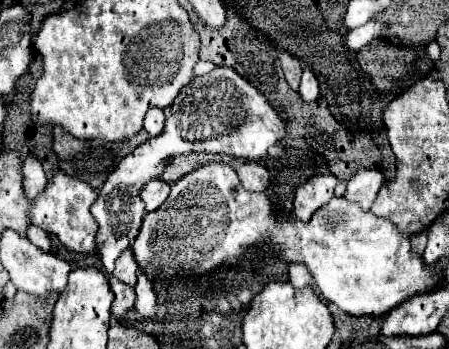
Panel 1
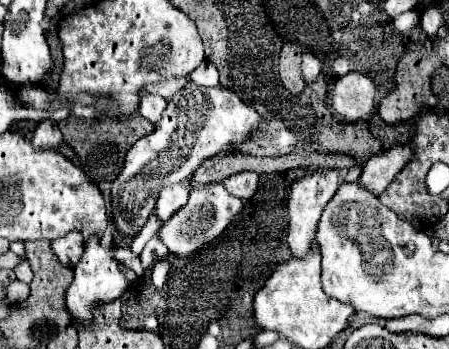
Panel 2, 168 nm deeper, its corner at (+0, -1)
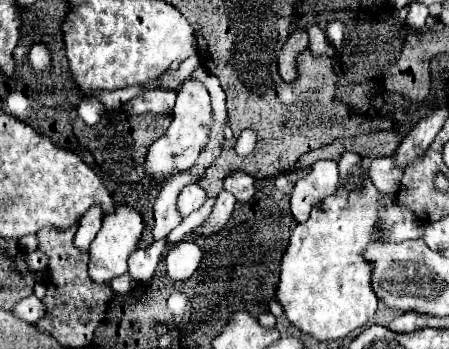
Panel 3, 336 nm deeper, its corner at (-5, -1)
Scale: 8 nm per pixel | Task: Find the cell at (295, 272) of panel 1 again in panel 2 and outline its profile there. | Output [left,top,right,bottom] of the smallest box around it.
[287,170,339,256]

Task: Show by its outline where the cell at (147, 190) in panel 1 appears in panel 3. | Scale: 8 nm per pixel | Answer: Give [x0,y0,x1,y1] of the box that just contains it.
[176,184,206,216]

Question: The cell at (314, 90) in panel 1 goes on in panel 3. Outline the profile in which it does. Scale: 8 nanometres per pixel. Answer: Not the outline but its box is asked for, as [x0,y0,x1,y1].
[308,24,336,58]

